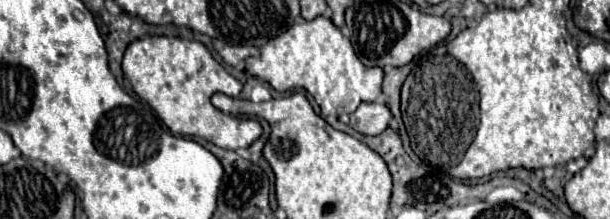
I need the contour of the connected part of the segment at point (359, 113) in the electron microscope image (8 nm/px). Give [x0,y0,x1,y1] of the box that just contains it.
[350,103,392,135]

